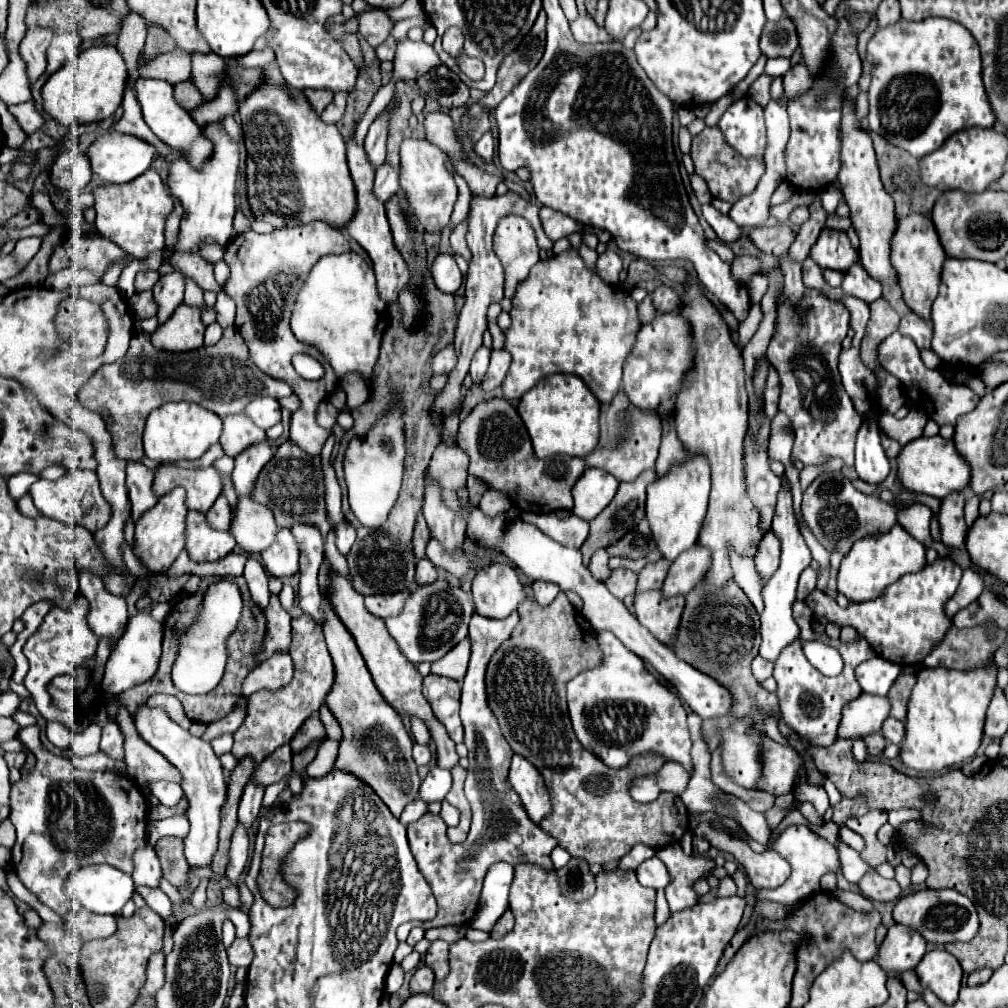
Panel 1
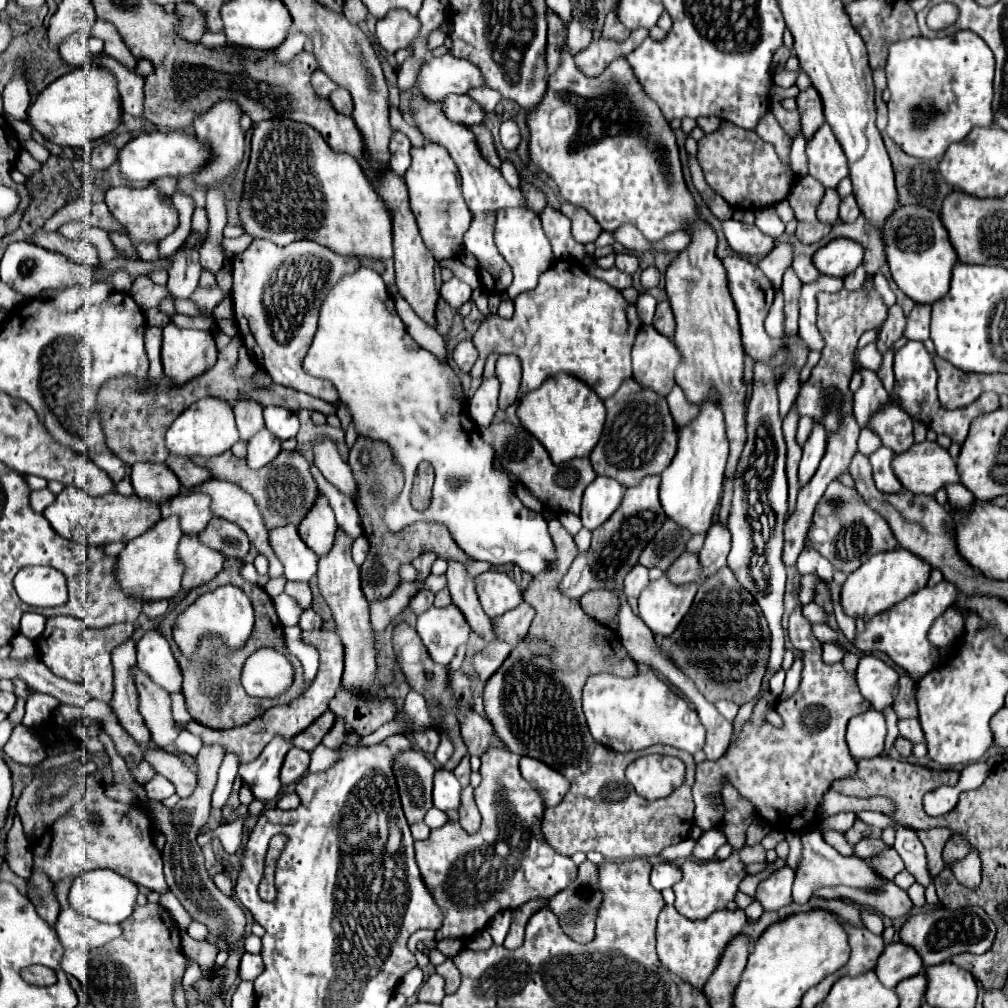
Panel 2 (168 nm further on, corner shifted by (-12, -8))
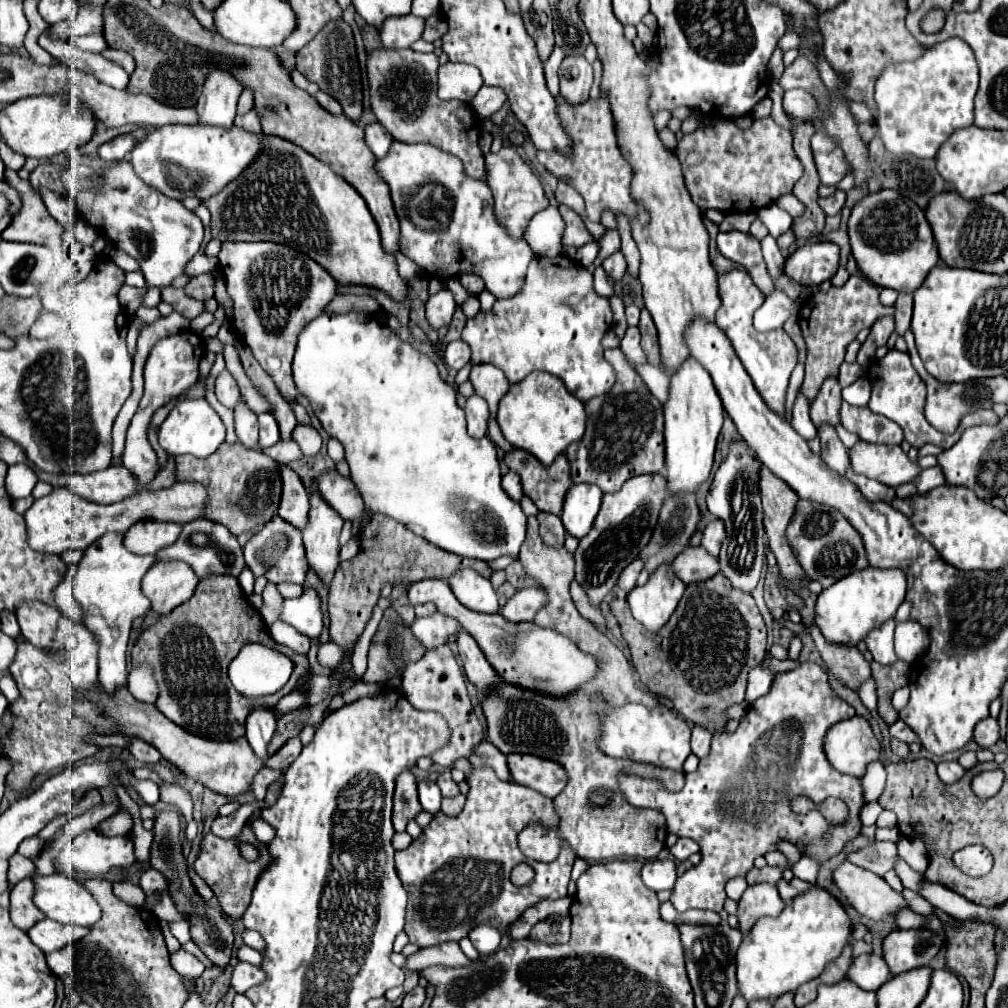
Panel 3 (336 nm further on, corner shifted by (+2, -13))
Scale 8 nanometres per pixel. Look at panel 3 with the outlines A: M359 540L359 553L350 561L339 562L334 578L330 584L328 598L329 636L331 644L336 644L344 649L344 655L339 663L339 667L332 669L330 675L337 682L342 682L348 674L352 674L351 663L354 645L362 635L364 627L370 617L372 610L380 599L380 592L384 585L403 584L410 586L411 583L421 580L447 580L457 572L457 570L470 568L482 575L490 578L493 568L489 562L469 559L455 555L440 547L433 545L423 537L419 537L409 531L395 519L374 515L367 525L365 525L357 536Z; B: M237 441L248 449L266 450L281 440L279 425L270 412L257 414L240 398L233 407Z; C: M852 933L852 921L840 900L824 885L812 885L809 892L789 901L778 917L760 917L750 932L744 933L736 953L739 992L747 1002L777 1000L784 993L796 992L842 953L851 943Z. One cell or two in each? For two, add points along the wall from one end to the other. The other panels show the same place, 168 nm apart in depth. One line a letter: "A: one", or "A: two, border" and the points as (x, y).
A: one
B: two, border (257, 414), (257, 442), (260, 448)
C: one

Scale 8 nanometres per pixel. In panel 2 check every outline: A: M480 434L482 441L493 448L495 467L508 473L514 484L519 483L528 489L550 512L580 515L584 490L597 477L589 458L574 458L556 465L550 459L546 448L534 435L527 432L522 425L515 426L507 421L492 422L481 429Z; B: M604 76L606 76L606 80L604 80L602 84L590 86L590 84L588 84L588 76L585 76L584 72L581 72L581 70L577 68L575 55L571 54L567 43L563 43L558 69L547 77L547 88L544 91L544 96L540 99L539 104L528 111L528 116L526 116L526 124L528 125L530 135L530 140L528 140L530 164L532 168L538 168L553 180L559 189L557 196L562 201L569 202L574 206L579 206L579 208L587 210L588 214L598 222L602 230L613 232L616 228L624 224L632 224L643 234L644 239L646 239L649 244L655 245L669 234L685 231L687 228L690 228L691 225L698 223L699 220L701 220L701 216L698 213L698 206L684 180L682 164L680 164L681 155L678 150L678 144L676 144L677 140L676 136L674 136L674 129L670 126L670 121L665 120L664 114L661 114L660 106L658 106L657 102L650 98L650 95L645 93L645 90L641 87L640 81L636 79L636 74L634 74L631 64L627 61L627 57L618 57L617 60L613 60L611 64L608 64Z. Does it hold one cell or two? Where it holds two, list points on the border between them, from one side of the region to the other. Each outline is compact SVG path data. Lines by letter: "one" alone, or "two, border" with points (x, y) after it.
A: one
B: one

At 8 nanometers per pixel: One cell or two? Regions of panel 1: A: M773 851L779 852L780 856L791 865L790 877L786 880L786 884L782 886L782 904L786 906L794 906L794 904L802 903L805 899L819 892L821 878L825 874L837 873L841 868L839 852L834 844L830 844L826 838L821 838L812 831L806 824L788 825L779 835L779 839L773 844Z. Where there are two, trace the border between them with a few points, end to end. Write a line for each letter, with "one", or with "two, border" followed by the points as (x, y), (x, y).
A: one

